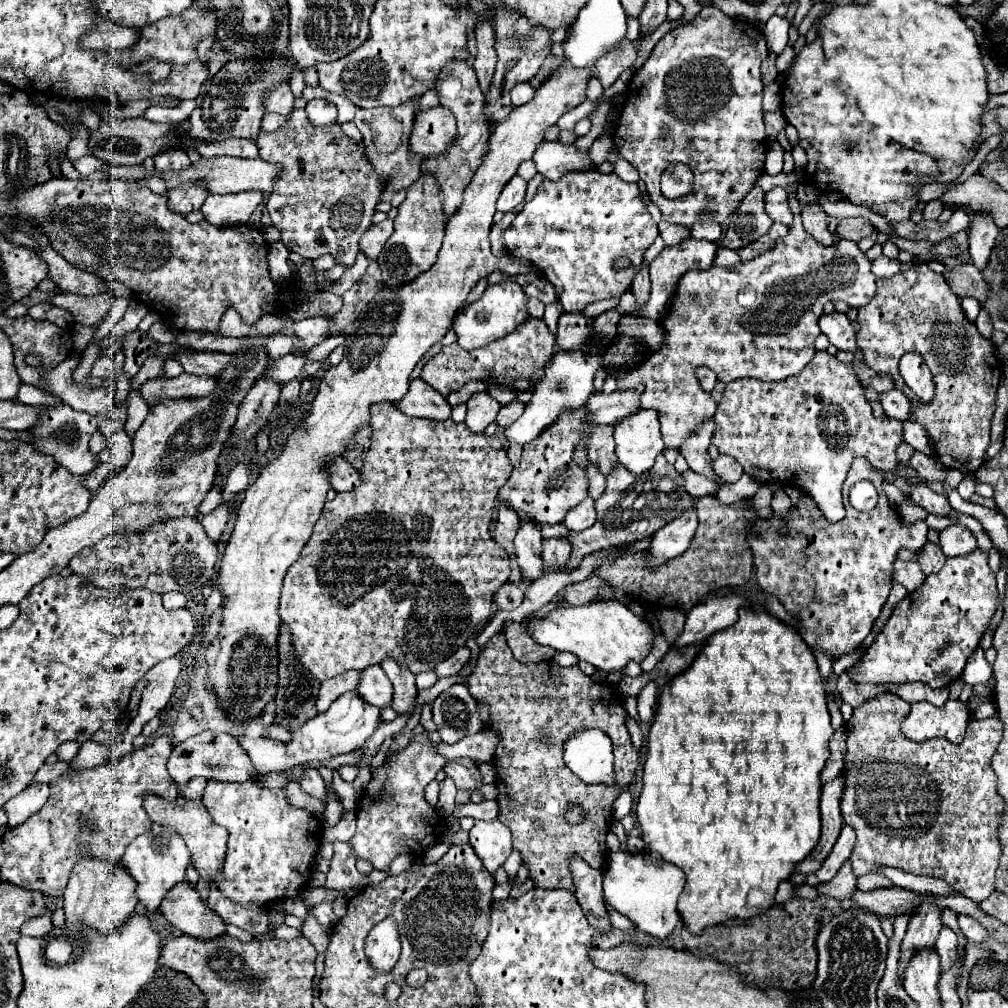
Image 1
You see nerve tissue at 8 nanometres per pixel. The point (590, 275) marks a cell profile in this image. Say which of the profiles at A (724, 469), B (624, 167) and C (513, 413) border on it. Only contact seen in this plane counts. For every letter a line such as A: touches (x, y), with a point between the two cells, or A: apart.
A: apart
B: touches (623, 179)
C: apart

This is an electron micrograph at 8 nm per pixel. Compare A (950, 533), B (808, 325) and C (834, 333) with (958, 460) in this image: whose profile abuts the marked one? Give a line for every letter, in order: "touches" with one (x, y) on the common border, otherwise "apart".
A: apart
B: touches (873, 297)
C: touches (855, 334)

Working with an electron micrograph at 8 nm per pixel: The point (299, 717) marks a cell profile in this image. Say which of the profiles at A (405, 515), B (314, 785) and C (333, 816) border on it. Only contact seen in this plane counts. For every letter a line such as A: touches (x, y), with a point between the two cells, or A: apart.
A: touches (296, 656)
B: apart
C: apart

